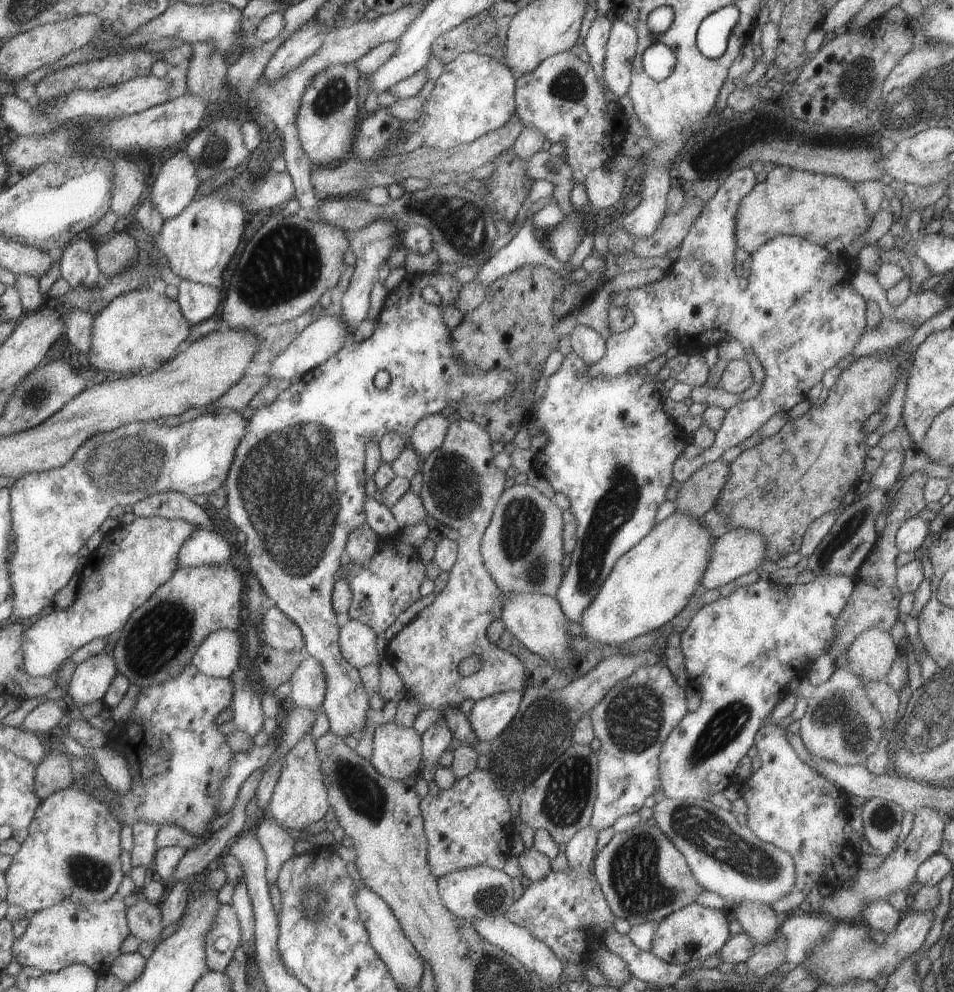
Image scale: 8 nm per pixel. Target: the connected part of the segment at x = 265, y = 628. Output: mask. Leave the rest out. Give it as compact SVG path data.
M275 606L266 610L260 621L265 645L282 652L298 652L304 649L301 630Z

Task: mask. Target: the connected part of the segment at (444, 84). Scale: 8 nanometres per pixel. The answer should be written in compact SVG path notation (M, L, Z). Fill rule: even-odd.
M474 51L459 54L442 66L441 75L421 108L418 134L422 146L449 151L497 130L516 113L513 76L501 60Z

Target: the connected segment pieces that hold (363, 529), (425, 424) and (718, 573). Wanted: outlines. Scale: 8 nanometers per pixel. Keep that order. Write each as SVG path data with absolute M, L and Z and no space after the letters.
M364 523L356 527L348 536L344 545L344 558L365 565L376 552L379 537Z
M439 413L421 418L408 439L416 454L429 455L441 446L449 424Z
M731 529L722 536L716 537L711 544L709 559L699 580L700 586L705 589L715 589L728 584L739 576L754 570L765 562L763 536L746 529Z

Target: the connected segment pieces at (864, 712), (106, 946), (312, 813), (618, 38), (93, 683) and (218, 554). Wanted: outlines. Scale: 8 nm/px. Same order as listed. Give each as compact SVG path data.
M847 666L835 668L826 682L813 687L798 731L811 755L839 765L863 765L875 751L881 742L882 719L866 698L862 682L867 681L857 677Z
M115 896L107 901L73 903L64 899L50 908L35 911L20 938L11 946L13 960L21 967L32 967L42 972L55 973L72 963L82 963L98 976L108 973L111 962L120 954L119 948L130 934L126 908Z
M311 732L293 746L282 760L280 774L275 784L267 810L273 815L273 820L283 828L301 830L309 824L328 818L330 809L327 801L323 776L320 772L320 761L314 748Z
M617 18L612 22L605 46L602 78L606 88L617 98L628 92L637 42L635 30L628 23Z
M99 654L76 665L65 690L76 707L103 700L117 670L110 654Z
M196 528L194 534L181 546L177 559L180 567L201 567L227 563L229 544L213 530Z

